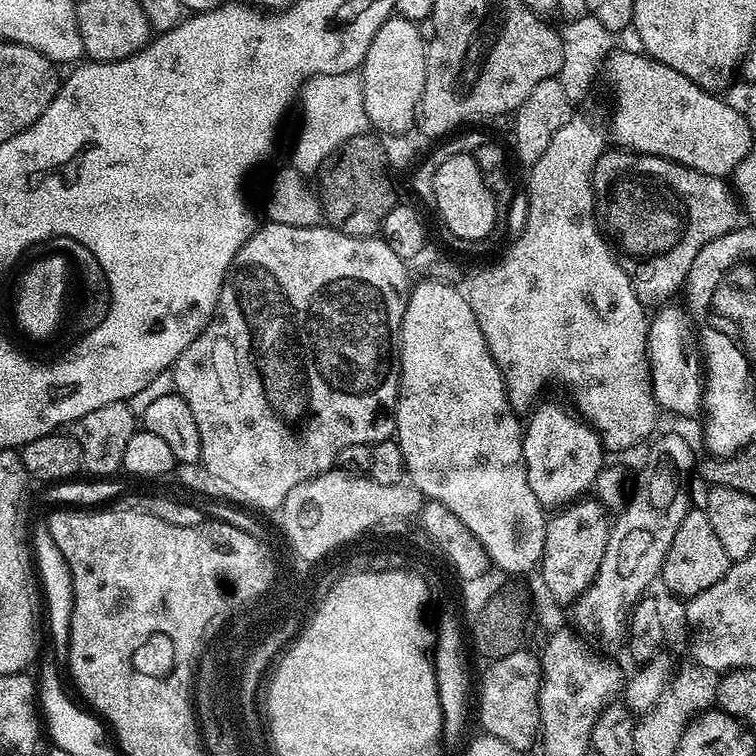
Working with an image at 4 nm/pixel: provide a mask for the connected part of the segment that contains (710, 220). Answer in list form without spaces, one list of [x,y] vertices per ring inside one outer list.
[[[620,150],[617,153],[610,164],[610,174],[638,172],[640,176],[652,176],[652,180],[664,180],[664,184],[674,184],[680,190],[680,194],[686,198],[686,204],[690,210],[690,222],[686,230],[688,236],[684,236],[684,240],[692,242],[688,244],[686,250],[694,252],[694,258],[698,258],[698,250],[702,250],[706,242],[714,242],[714,238],[725,236],[735,228],[741,227],[742,205],[733,185],[725,177],[702,174],[690,166],[682,166],[678,162],[661,156],[647,156],[631,150]]]

